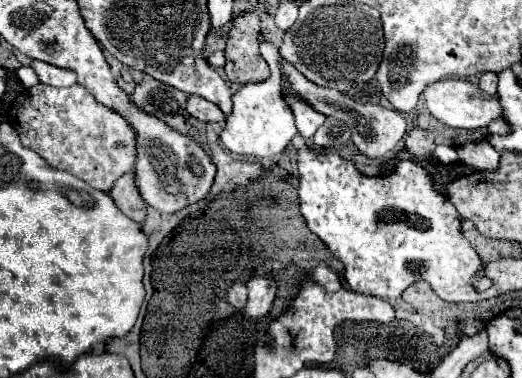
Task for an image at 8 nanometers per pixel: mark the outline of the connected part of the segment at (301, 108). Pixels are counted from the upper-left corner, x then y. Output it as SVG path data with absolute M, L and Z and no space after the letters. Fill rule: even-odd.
M282 90L282 98L288 102L288 106L292 108L292 112L294 112L294 118L296 118L296 128L298 128L298 132L302 134L302 138L312 138L314 136L314 132L324 124L324 116L322 114L318 114L316 110L312 110L306 102L300 102L298 98L294 98L292 94L286 94L284 90Z

